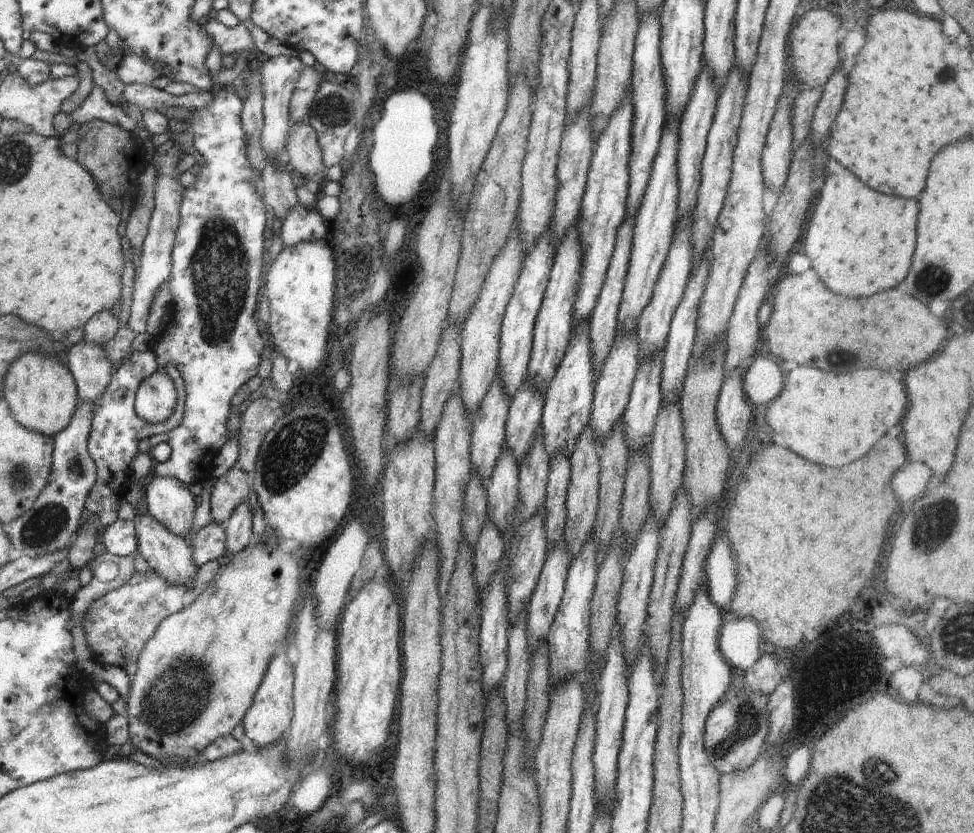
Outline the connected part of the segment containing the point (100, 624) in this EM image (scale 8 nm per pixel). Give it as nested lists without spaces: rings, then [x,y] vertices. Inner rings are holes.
[[[152,570],[146,574],[135,571],[124,586],[92,601],[84,616],[83,626],[87,642],[94,650],[92,660],[122,668],[137,662],[144,645],[157,632],[160,623],[185,609],[182,596],[186,590],[185,585],[169,585]]]

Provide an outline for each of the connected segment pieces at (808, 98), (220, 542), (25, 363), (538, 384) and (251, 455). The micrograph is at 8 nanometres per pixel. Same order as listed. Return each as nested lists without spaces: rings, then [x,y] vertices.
[[[814,88],[811,92],[802,91],[794,100],[792,108],[792,134],[796,149],[809,136],[811,120],[816,110],[821,89]]]
[[[211,521],[207,526],[197,531],[195,544],[192,546],[194,562],[200,566],[211,560],[224,560],[227,548],[225,524]]]
[[[43,352],[22,354],[8,369],[4,382],[4,398],[18,424],[47,437],[55,437],[70,423],[75,413],[78,389],[73,374],[55,356]]]
[[[577,224],[567,230],[559,243],[555,262],[550,271],[550,278],[538,311],[533,330],[533,345],[528,363],[525,382],[535,385],[535,388],[545,396],[550,381],[554,378],[558,365],[566,352],[573,332],[572,319],[575,298],[578,292],[580,245],[577,239]]]
[[[260,397],[257,400],[254,400],[252,404],[248,406],[247,410],[243,412],[243,415],[241,416],[241,427],[237,431],[239,456],[235,462],[235,466],[238,469],[242,469],[247,473],[255,470],[255,462],[260,445],[266,436],[266,433],[269,430],[272,430],[272,427],[281,416],[282,409],[280,402],[281,400]]]

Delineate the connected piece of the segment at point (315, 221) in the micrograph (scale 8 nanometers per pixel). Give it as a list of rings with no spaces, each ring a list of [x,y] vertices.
[[[296,203],[282,220],[279,235],[285,246],[294,246],[302,241],[324,239],[328,235],[328,224],[323,216],[312,207]]]

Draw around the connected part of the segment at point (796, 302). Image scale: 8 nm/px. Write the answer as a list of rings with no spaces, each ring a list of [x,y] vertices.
[[[812,268],[779,277],[769,300],[772,312],[763,332],[766,332],[770,352],[780,362],[790,360],[834,374],[870,366],[896,370],[928,360],[942,350],[942,342],[946,340],[944,322],[934,318],[934,314],[908,292],[890,288],[870,298],[846,298],[828,290]]]

